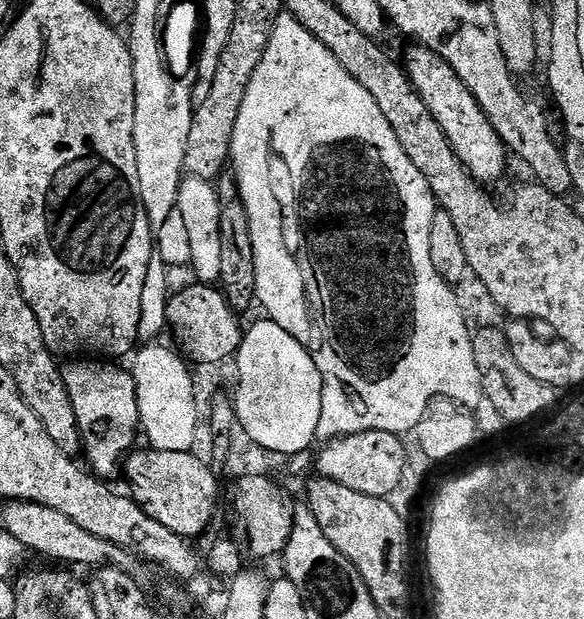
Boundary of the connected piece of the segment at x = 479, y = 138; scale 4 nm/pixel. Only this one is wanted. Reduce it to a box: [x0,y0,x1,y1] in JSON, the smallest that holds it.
[404,46,506,186]

